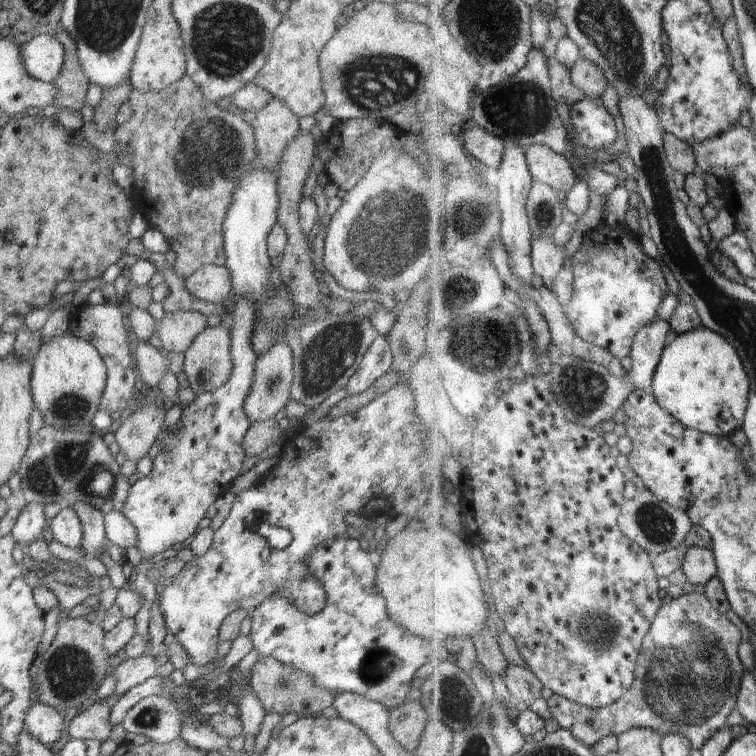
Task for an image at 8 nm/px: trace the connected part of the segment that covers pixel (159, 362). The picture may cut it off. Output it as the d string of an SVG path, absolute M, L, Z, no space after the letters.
M139 342L132 356L136 373L140 374L140 378L155 390L169 369L165 355L152 347L150 343Z

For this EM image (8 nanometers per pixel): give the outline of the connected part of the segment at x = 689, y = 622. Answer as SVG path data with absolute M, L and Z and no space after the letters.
M696 590L684 593L670 604L664 604L660 610L650 634L644 641L644 652L640 654L640 668L636 668L636 684L624 698L609 707L595 709L554 693L548 700L549 710L562 728L571 730L577 739L593 747L610 735L623 735L636 727L648 727L663 737L672 733L687 736L695 750L703 749L716 732L727 727L730 714L738 706L744 676L748 672L740 662L740 642L741 628L721 613L707 594L698 594Z

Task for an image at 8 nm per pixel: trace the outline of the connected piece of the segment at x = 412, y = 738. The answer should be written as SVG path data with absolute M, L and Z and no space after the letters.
M413 696L402 706L389 711L388 730L404 750L414 754L427 721L428 716L424 708Z

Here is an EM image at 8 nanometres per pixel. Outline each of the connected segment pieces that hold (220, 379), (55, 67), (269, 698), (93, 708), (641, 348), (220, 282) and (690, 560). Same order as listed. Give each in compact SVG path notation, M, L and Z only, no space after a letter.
M220 325L207 326L185 352L184 372L194 394L204 394L228 382L232 372L231 333Z
M36 35L27 44L21 45L20 52L22 52L24 70L28 72L28 76L48 84L53 83L60 76L64 66L64 48L55 36Z
M272 656L258 657L251 670L250 687L252 692L258 696L266 714L276 712L280 716L300 714L303 717L314 717L321 714L324 708L332 706L334 702L335 695L324 690L314 678L310 678L308 674L304 674L304 672L300 672L288 664L278 662Z
M100 697L86 705L79 715L70 717L69 734L72 739L94 738L101 743L108 740L113 726L110 724L111 708Z
M660 311L656 320L640 330L633 344L631 357L633 367L629 376L638 389L651 390L654 376L660 366L664 351L673 338L671 321L662 318Z
M206 264L192 276L184 278L188 292L204 302L220 305L232 293L230 271L225 266Z
M691 546L684 569L691 583L707 587L716 576L719 576L719 564L715 551L701 546Z

